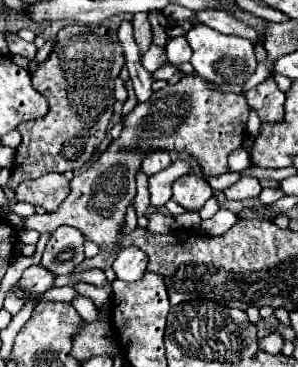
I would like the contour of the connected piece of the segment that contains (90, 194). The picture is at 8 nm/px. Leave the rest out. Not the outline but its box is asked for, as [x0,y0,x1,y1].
[23,74,249,250]

